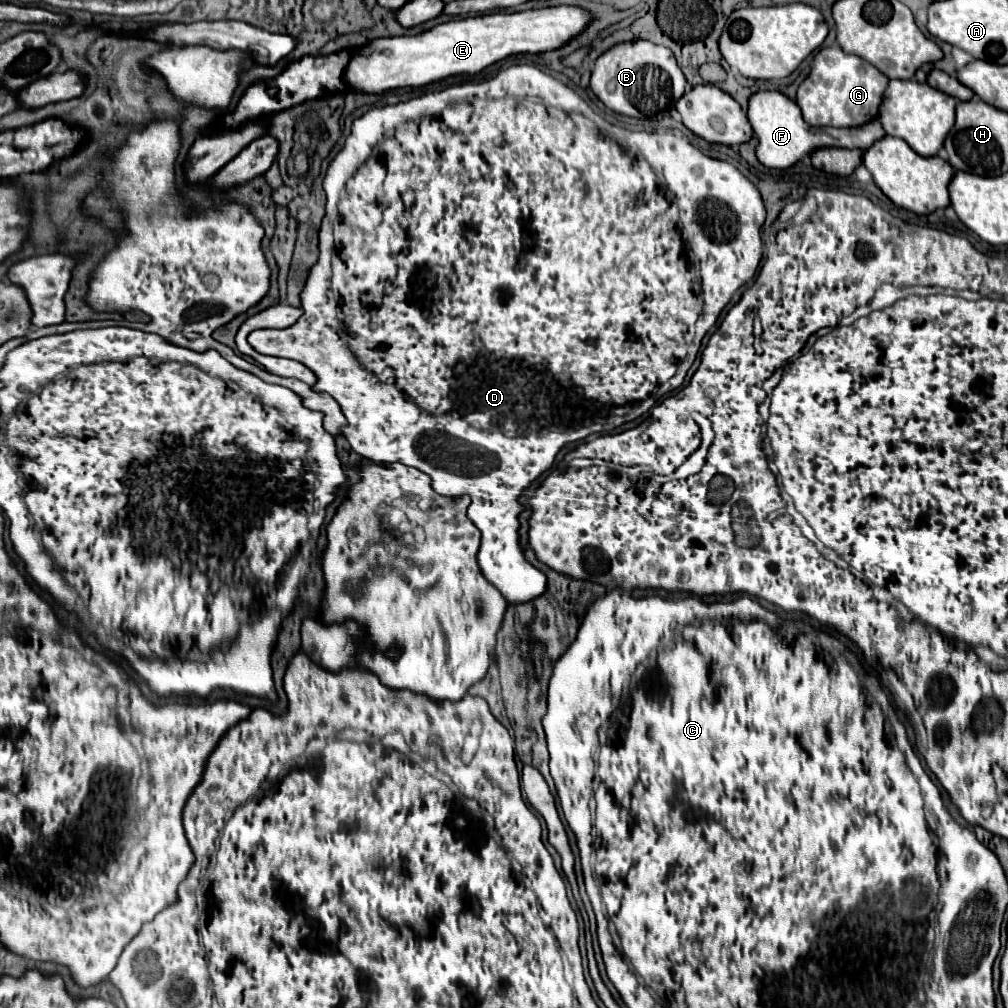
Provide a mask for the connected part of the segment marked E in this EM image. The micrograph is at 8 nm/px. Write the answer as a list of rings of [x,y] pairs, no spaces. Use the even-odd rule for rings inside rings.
[[[555,6],[543,10],[523,10],[515,14],[489,14],[489,16],[475,16],[465,20],[453,20],[447,24],[439,24],[419,36],[399,36],[399,38],[383,38],[375,40],[363,48],[355,48],[355,58],[351,66],[347,66],[347,82],[355,86],[357,92],[367,94],[381,94],[391,88],[405,88],[405,86],[425,86],[455,74],[477,74],[489,64],[495,64],[513,54],[543,54],[551,50],[559,50],[577,38],[595,18],[579,8],[579,6]]]

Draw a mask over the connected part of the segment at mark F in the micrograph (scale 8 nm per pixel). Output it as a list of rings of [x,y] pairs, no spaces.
[[[767,90],[767,92],[757,92],[749,100],[749,122],[755,130],[755,136],[759,138],[757,144],[757,158],[763,166],[767,168],[777,168],[777,170],[787,170],[795,166],[801,158],[813,154],[819,148],[859,148],[867,150],[871,148],[877,140],[885,138],[883,126],[875,120],[869,124],[863,124],[859,128],[813,128],[807,126],[807,122],[801,116],[799,106],[783,96],[781,92]]]

